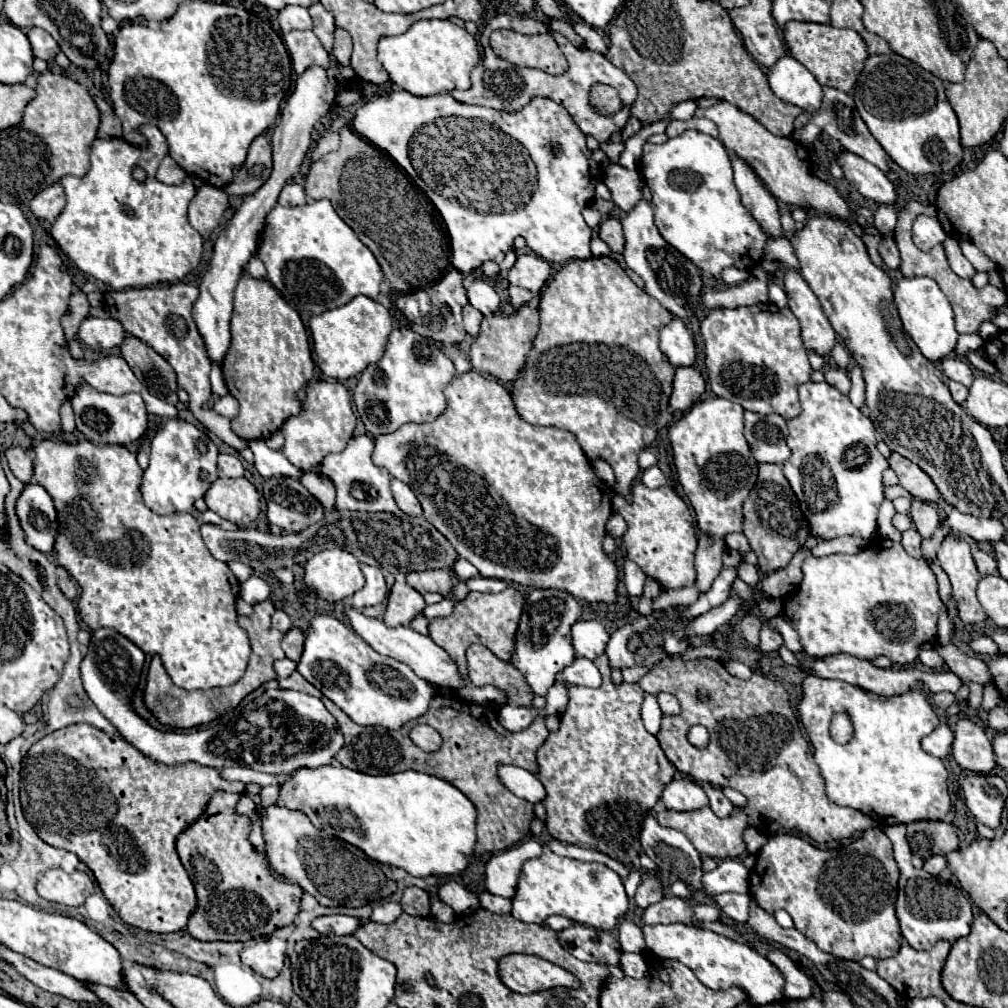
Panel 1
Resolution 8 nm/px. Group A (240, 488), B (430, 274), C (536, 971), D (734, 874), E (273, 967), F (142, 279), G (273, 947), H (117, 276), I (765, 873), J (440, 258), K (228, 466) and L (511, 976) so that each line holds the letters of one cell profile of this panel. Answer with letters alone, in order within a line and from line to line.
A
B J
C L
D
E G
F H
I
K

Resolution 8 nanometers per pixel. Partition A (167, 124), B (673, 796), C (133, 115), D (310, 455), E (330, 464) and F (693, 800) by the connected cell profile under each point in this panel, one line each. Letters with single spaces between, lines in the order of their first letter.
A C
B F
D
E

